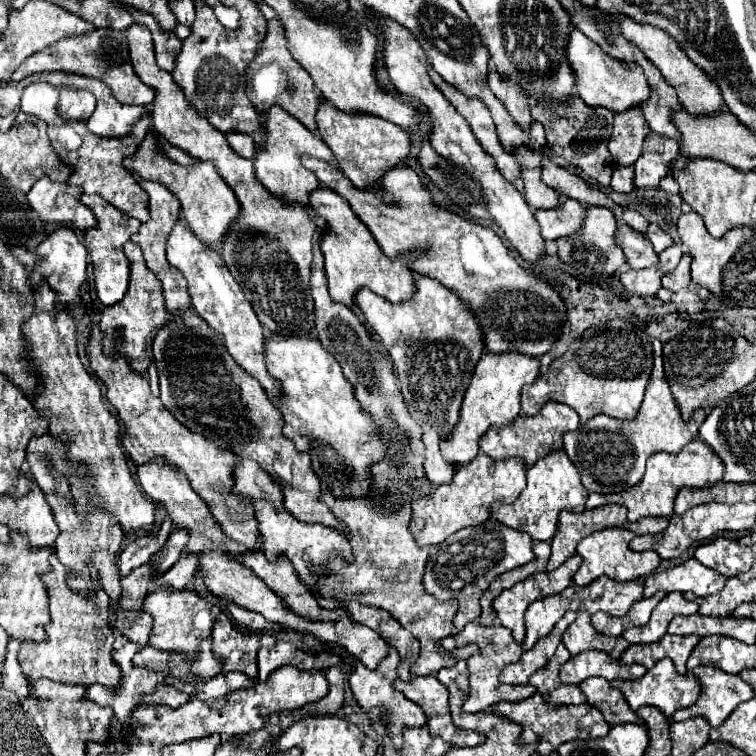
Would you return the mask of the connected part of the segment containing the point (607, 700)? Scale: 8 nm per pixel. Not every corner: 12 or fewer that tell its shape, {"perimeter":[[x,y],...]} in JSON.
{"perimeter":[[586,678],[580,690],[612,726],[640,724],[606,678]]}

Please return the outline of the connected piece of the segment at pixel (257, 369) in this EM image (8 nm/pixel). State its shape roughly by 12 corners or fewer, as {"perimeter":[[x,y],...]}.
{"perimeter":[[180,218],[168,262],[228,354],[280,398],[252,304],[216,250]]}

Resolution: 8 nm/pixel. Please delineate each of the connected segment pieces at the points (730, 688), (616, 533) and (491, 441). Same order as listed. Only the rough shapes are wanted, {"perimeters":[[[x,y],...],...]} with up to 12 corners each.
{"perimeters":[[[698,666],[702,694],[672,720],[702,716],[716,728],[754,696],[738,674]],[[620,528],[582,538],[574,584],[650,576],[656,552],[634,552]],[[546,402],[512,426],[490,426],[480,450],[532,466],[580,426],[576,410]]]}

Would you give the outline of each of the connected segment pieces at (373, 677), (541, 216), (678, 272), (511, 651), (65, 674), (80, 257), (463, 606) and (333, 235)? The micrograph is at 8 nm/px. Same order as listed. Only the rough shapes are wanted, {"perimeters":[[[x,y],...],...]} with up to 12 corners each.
{"perimeters":[[[396,648],[376,666],[350,674],[358,706],[378,718],[400,748],[404,726],[426,726],[424,712],[394,688]],[[562,198],[556,210],[536,210],[544,240],[574,234],[584,206]],[[686,252],[662,286],[672,292],[692,288],[690,262]],[[468,624],[456,634],[474,642],[464,712],[500,702],[500,672],[518,662],[522,646],[504,626]],[[56,556],[42,576],[48,640],[22,642],[28,682],[120,682],[108,594],[72,592]],[[72,228],[36,248],[32,284],[46,278],[70,306],[86,278],[88,250]],[[490,518],[430,548],[424,588],[480,616],[494,578],[536,558],[528,534]],[[328,188],[310,206],[328,222],[320,248],[334,302],[362,318],[356,294],[416,294],[426,248],[388,258],[348,202]]]}

